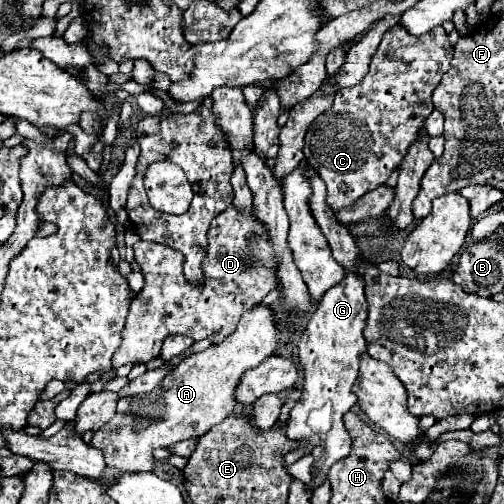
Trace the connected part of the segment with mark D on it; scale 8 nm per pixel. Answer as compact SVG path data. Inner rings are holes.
M229 206L223 214L219 214L219 218L215 218L215 222L211 222L211 230L207 236L209 236L209 250L207 250L207 262L205 262L207 282L203 286L187 286L187 282L183 278L183 254L179 254L177 250L157 244L157 242L145 242L145 240L139 240L133 246L137 264L143 268L145 286L135 298L135 314L127 316L127 324L123 330L123 342L121 342L119 350L115 352L113 368L119 368L121 364L137 364L137 362L147 364L151 358L159 356L163 340L171 334L189 336L193 340L207 338L213 344L219 344L233 332L233 328L237 326L237 322L245 310L259 304L273 288L277 288L277 284L279 284L277 256L275 256L267 226L255 218L253 210L241 212L235 206Z

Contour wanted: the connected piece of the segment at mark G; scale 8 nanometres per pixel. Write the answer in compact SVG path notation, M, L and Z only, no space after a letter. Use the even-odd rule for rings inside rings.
M347 272L343 282L335 284L333 288L329 288L323 294L317 310L313 312L313 316L311 316L311 320L309 320L309 324L307 324L301 340L299 340L299 362L303 366L303 394L301 394L301 400L291 408L289 424L287 424L287 436L293 440L299 440L301 446L313 444L313 446L325 448L321 460L313 464L317 468L317 476L311 480L309 488L317 488L327 478L327 470L331 468L331 464L337 462L339 458L345 458L351 450L351 440L349 440L349 434L343 426L343 414L347 410L351 410L351 406L357 402L357 396L353 394L351 388L353 388L353 382L355 382L357 372L359 372L361 354L367 350L367 340L363 338L365 326L367 326L365 280L357 272Z

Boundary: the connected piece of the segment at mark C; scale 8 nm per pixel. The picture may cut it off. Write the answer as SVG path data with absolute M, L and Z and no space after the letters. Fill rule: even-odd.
M395 24L385 34L371 58L369 74L363 78L361 84L353 88L341 88L335 98L335 106L325 110L313 124L311 130L305 134L305 160L307 164L321 176L327 186L327 204L333 212L351 206L369 190L385 184L387 176L393 168L397 168L407 152L407 146L415 142L419 128L423 126L425 118L433 112L431 94L439 84L439 78L449 70L453 58L453 48L449 44L447 32L439 26L439 30L431 30L431 34L413 36L403 26Z

